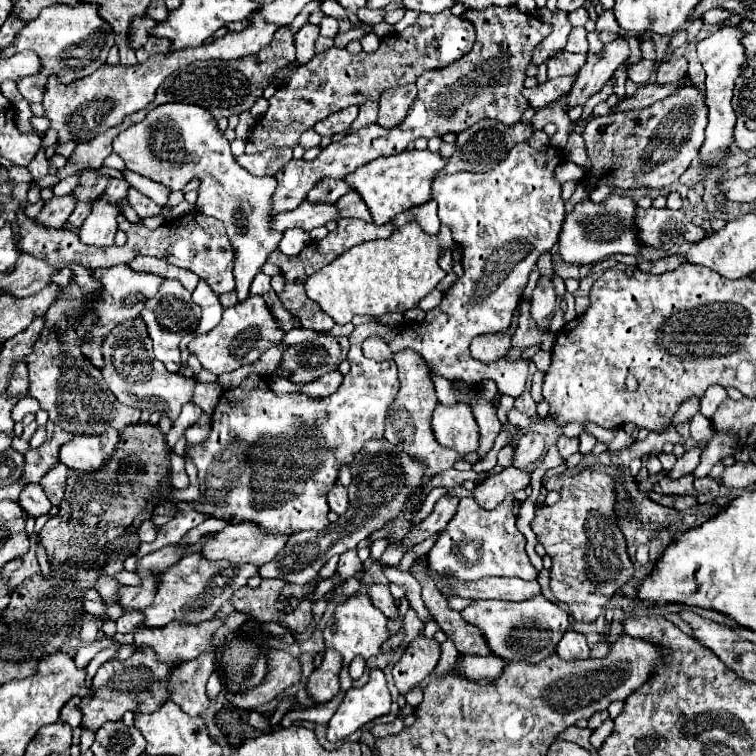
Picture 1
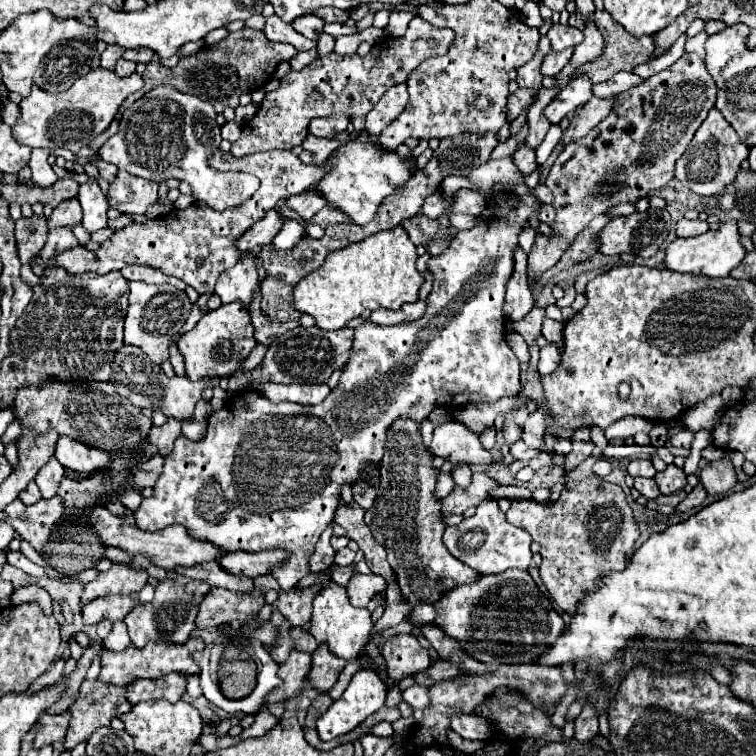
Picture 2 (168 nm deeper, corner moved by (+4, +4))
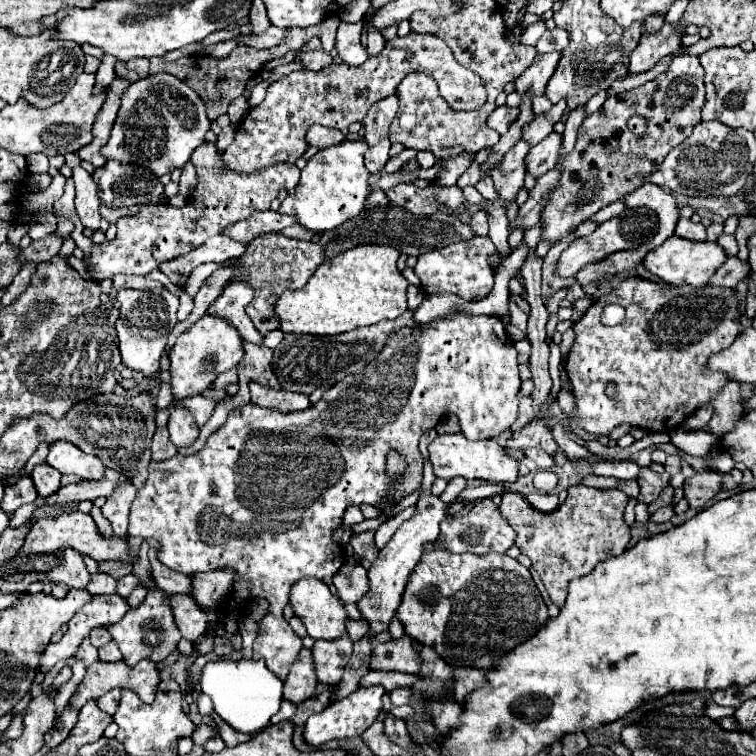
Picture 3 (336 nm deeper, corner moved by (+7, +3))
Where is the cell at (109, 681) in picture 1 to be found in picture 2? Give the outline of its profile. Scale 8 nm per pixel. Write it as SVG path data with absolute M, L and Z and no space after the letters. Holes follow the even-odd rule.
M85 680L79 698L71 706L71 726L65 736L65 750L73 750L79 742L91 738L97 728L109 726L111 718L129 712L131 704L125 702L125 688L105 686L101 680Z

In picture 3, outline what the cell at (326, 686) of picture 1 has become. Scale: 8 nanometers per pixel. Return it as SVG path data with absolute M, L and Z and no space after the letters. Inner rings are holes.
M342 635L340 639L334 641L316 641L312 653L314 653L314 667L318 681L322 685L336 687L352 655L352 641L348 635Z

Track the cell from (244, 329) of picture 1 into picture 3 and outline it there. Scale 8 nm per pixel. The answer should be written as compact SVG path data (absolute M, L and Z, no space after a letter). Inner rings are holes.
M204 315L198 323L194 323L190 329L186 329L170 349L170 385L176 399L200 395L204 389L210 387L210 383L222 373L232 367L236 367L244 357L242 337L238 337L238 331L234 325L226 323L226 319Z

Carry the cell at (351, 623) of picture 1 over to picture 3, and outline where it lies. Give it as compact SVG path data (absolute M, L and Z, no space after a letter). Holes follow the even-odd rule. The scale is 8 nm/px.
M300 579L292 585L290 603L294 613L302 617L312 639L338 639L346 635L346 621L350 619L344 603L332 595L328 585L320 579Z

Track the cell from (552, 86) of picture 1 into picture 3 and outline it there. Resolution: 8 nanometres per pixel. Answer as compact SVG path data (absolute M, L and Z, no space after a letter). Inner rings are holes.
M502 105L502 107L496 107L494 113L488 117L488 125L492 129L496 129L500 135L504 135L510 127L510 123L518 117L520 109L518 107L508 107L508 105Z

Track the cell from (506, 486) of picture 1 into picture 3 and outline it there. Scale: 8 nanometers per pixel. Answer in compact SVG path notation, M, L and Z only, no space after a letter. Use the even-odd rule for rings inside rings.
M429 460L424 462L423 479L424 493L418 499L418 509L412 519L408 519L396 533L394 537L386 543L378 559L372 563L368 569L368 579L370 579L370 591L358 601L358 609L362 611L362 617L370 623L370 631L380 633L388 629L388 623L394 617L394 611L398 609L398 603L402 601L402 591L406 587L406 579L410 571L416 567L418 559L422 557L422 545L426 541L434 541L440 535L440 523L448 517L448 507L442 503L438 497L431 494L431 486L436 476Z

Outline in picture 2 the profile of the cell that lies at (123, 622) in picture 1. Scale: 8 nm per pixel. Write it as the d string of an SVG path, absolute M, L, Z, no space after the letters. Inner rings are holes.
M115 622L111 634L103 640L103 648L111 650L111 652L123 652L129 646L131 646L131 642L129 642L129 634L125 630L125 624L123 622Z

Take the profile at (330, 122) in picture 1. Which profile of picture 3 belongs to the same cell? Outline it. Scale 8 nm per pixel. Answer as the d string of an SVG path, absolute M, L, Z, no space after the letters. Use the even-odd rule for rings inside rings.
M314 125L314 127L308 129L306 139L308 139L310 145L314 145L318 149L326 149L326 147L332 147L332 145L342 143L344 141L344 133L338 131L338 129L332 129L332 127Z

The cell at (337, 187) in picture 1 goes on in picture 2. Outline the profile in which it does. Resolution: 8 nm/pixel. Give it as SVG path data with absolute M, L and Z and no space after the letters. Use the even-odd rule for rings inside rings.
M299 194L299 196L287 198L287 208L295 210L305 222L309 222L323 206L325 206L325 202L321 202L321 198L317 198L317 194Z

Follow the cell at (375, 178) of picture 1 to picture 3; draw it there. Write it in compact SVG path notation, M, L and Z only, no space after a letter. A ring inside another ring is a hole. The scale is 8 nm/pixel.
M342 141L340 145L320 149L302 169L302 177L294 189L288 191L288 197L280 205L280 213L290 213L298 217L298 223L316 233L330 231L344 223L346 219L354 219L364 211L364 205L370 197L370 171L364 167L366 141Z

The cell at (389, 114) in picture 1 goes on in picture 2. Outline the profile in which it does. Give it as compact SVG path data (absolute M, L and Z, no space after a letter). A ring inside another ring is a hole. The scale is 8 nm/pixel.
M397 84L393 90L387 90L381 100L375 104L375 108L365 116L365 130L369 132L369 138L373 144L379 146L379 134L405 110L407 106L407 86Z

